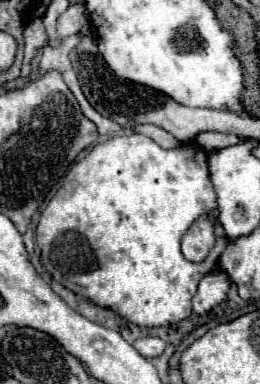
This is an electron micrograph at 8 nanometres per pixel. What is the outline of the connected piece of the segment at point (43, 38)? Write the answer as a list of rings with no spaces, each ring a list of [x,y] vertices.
[[[31,18],[23,30],[23,40],[25,40],[25,60],[23,60],[23,70],[21,74],[27,76],[31,74],[31,60],[35,56],[35,50],[45,46],[45,44],[51,44],[47,40],[47,34],[45,34],[45,28],[43,28],[43,22],[41,18]]]

